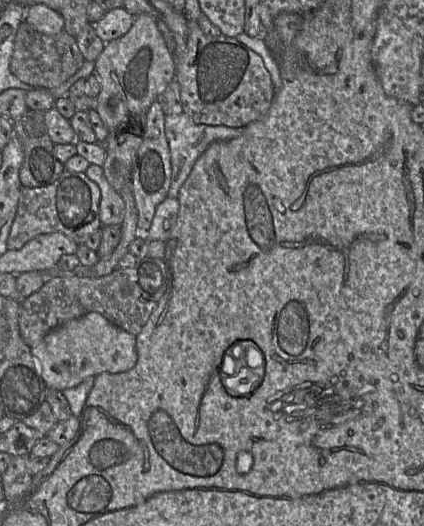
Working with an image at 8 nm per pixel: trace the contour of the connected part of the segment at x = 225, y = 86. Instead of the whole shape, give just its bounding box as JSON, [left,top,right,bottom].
[175,21,275,127]

